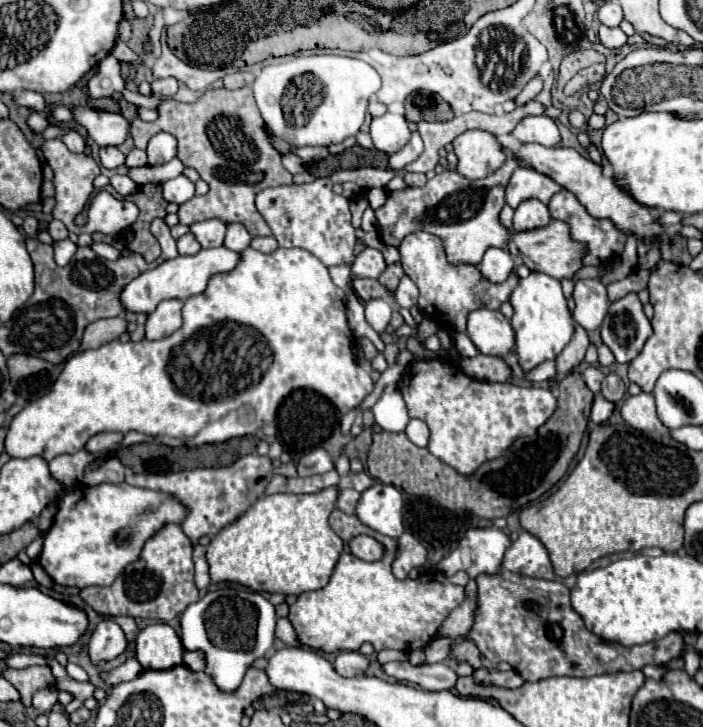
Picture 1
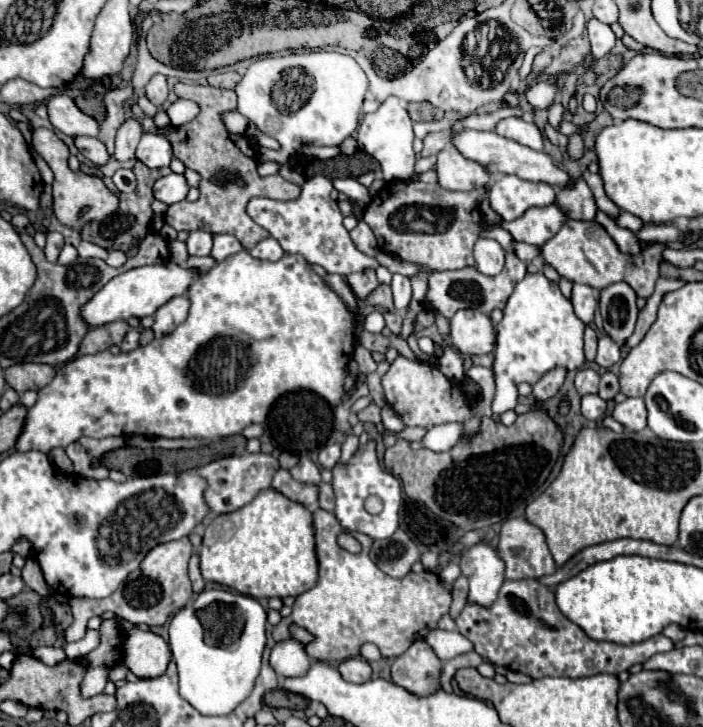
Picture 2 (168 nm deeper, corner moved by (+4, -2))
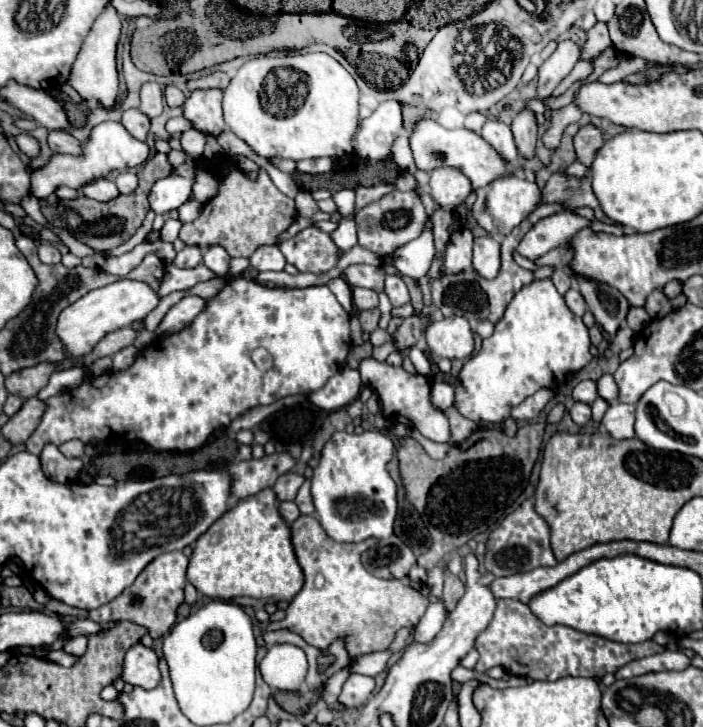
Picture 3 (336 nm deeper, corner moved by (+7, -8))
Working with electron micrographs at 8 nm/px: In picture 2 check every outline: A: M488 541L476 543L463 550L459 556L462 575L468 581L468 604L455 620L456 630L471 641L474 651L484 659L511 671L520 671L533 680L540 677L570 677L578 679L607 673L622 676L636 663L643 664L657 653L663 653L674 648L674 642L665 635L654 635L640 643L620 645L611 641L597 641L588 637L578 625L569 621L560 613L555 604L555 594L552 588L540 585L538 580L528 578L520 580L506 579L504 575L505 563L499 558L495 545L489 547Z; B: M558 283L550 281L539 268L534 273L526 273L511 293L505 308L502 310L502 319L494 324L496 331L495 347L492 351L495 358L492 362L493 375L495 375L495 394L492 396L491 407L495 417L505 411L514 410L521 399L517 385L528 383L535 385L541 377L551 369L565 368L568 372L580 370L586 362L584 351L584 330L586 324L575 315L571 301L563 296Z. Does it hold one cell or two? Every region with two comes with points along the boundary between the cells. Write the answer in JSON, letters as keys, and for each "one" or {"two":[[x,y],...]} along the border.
{"A":{"two":[[506,579],[500,586],[495,600],[489,606],[483,607],[474,603],[468,604]]},"B":"one"}

